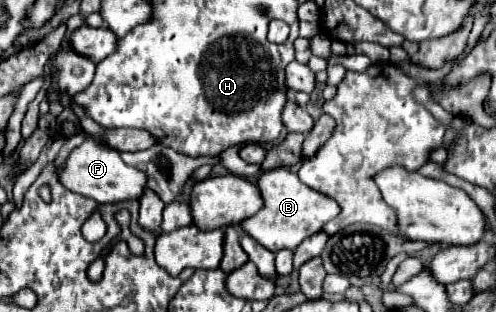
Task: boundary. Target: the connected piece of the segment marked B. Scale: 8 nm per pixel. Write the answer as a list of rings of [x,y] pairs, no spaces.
[[[291,168],[261,172],[257,178],[257,188],[263,198],[263,208],[255,216],[243,220],[239,226],[245,234],[249,234],[271,252],[279,252],[281,248],[297,248],[297,244],[301,244],[305,236],[317,234],[325,222],[333,220],[339,214],[339,206],[335,200],[321,196],[311,188],[305,188],[305,184],[301,184]]]

